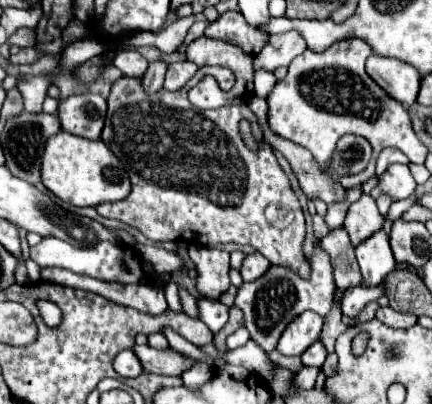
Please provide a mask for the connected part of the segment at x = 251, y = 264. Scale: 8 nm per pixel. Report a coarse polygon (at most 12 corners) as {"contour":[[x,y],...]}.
{"contour":[[254,252],[244,258],[240,274],[246,282],[264,276],[270,262]]}

